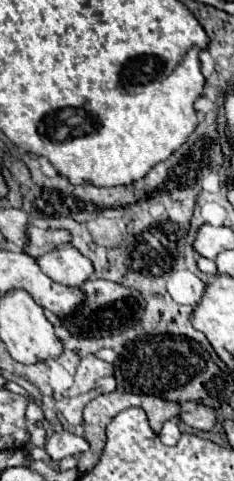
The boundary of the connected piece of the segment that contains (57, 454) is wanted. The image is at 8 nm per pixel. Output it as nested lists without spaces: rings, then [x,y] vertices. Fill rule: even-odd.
[[[67,430],[55,432],[47,438],[45,452],[51,456],[51,460],[61,460],[65,456],[75,456],[77,452],[83,452],[87,448],[87,442],[83,436],[75,436]]]

